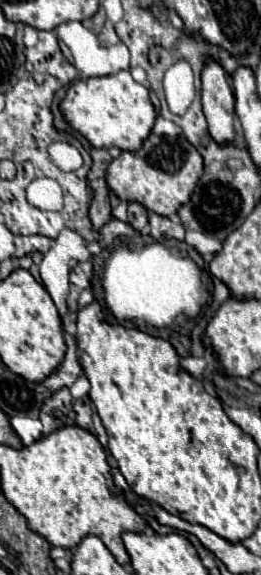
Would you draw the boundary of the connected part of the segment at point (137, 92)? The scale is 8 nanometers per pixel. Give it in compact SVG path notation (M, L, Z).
M119 71L115 75L107 77L91 77L73 83L63 101L59 103L59 109L65 117L65 121L79 131L93 147L97 149L109 149L119 147L121 151L135 151L147 139L151 133L153 121L157 117L155 107L149 103L149 91L147 87L139 85L129 71Z

